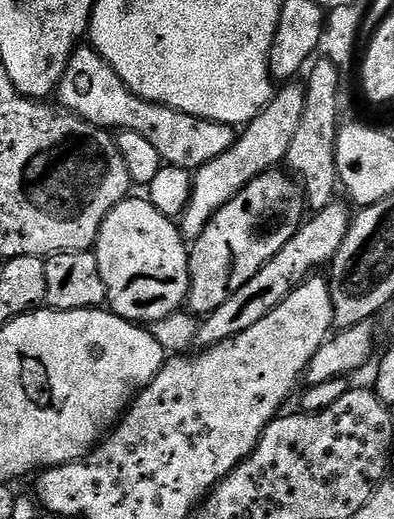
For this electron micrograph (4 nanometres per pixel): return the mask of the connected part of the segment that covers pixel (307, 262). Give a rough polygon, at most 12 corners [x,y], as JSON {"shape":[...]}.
{"shape":[[348,206],[308,216],[241,291],[202,318],[200,346],[249,331],[330,266]]}

